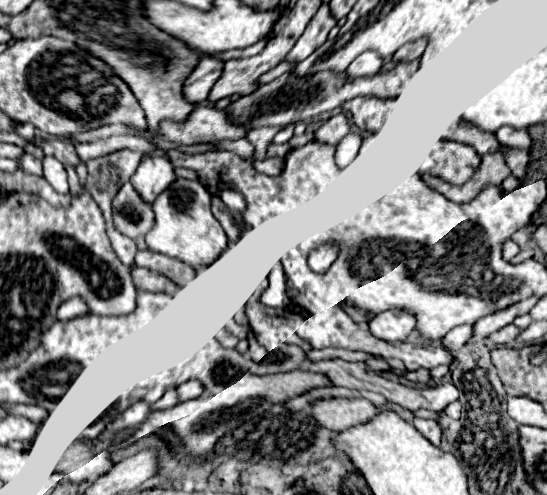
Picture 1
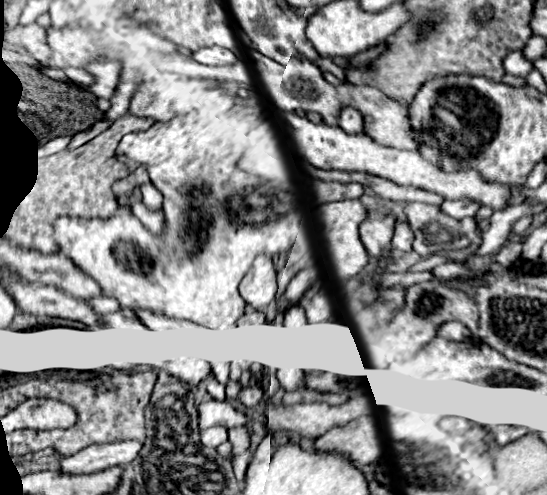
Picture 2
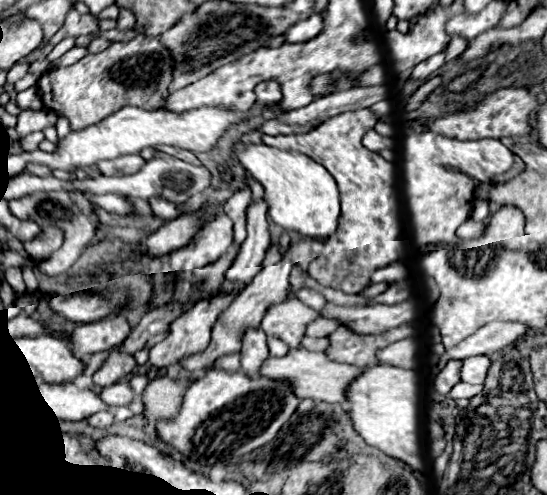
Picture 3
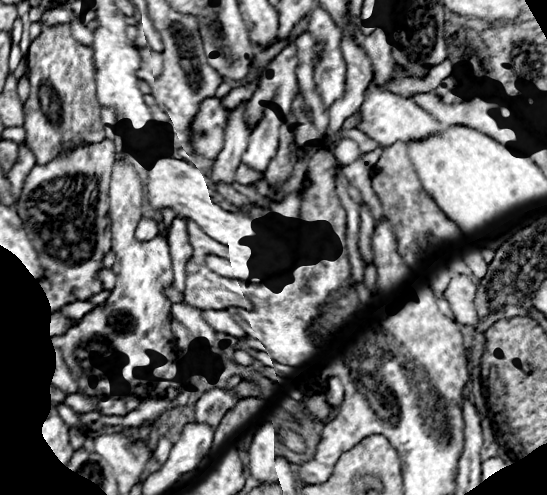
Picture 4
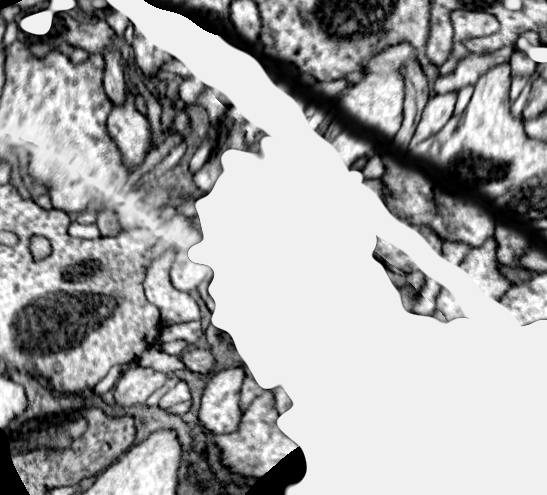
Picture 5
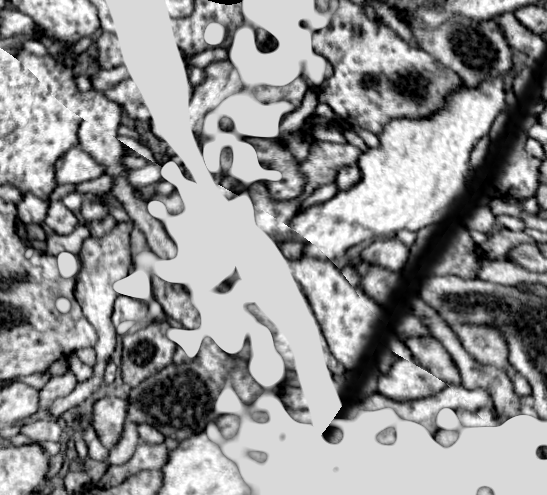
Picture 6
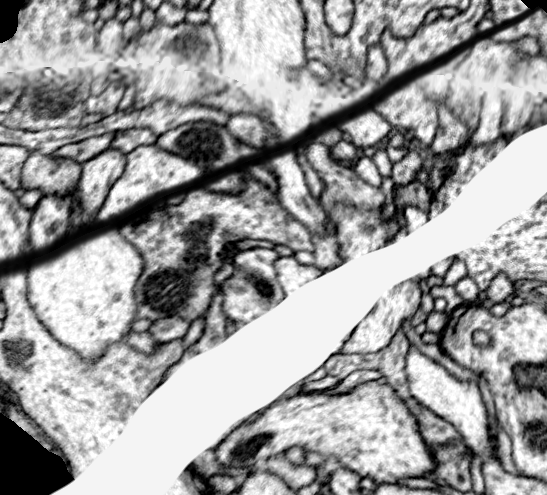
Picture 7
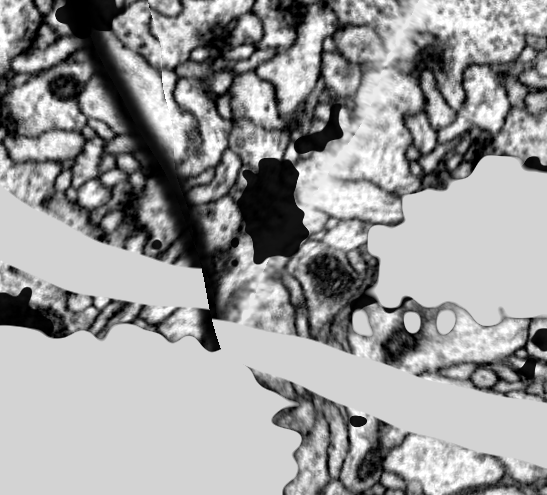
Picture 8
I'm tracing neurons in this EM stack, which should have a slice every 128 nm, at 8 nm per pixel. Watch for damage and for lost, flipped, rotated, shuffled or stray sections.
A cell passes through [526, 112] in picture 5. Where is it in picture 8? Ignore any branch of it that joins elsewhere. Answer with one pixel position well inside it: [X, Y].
[93, 195]

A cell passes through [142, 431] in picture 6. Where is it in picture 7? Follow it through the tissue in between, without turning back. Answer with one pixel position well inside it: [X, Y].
[164, 331]

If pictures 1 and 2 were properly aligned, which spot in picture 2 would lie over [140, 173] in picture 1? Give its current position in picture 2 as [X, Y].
[385, 207]

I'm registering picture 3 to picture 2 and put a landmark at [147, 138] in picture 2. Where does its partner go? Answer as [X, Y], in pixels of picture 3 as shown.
[480, 160]

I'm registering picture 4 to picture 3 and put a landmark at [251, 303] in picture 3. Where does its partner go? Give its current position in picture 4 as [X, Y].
[320, 117]

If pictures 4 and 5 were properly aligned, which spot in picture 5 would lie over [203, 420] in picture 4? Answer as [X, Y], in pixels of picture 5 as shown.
[121, 72]

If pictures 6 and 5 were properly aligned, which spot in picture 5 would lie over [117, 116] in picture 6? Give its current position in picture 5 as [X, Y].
[110, 67]

